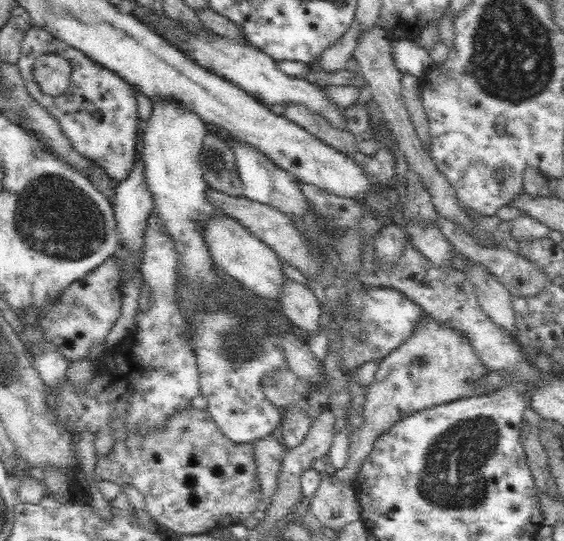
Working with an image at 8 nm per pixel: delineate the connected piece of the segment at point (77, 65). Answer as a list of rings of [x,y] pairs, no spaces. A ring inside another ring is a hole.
[[[32,26],[25,35],[17,65],[25,79],[27,89],[35,102],[42,104],[59,121],[63,133],[70,138],[74,148],[104,168],[117,181],[127,178],[134,163],[135,140],[139,132],[135,91],[123,77],[111,69],[93,61],[83,51],[55,38],[41,27]],[[45,53],[55,53],[66,58],[72,66],[69,88],[61,96],[45,94],[35,82],[33,66],[35,59]]]

